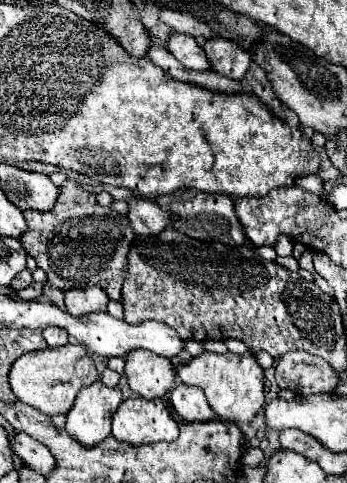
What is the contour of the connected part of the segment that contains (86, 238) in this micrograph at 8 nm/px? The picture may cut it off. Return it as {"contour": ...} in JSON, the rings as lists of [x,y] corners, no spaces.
{"contour":[[[68,179],[60,187],[60,195],[50,211],[32,211],[30,209],[30,211],[24,211],[24,217],[26,217],[26,231],[22,233],[20,243],[24,245],[28,255],[32,255],[36,259],[38,267],[46,271],[48,283],[52,287],[56,287],[60,291],[68,291],[68,289],[78,289],[78,285],[86,283],[86,285],[96,285],[96,287],[104,289],[106,295],[114,301],[120,299],[120,289],[122,289],[122,281],[124,281],[126,265],[128,265],[128,251],[136,237],[126,215],[120,215],[120,213],[112,211],[110,207],[98,205],[96,193],[90,193],[90,191],[82,189],[82,185],[78,185],[76,181]]]}

